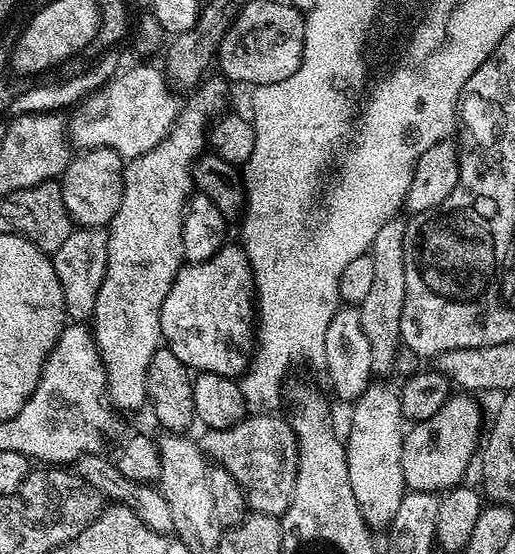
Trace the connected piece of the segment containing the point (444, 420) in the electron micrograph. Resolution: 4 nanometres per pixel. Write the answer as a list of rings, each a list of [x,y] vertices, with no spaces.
[[[469,393],[454,394],[443,405],[443,409],[435,413],[435,417],[414,423],[408,428],[401,458],[406,488],[441,493],[446,488],[458,486],[464,480],[461,478],[464,477],[473,454],[474,459],[478,454],[477,438],[481,435],[477,430],[481,423],[481,411],[473,399],[476,398]]]

